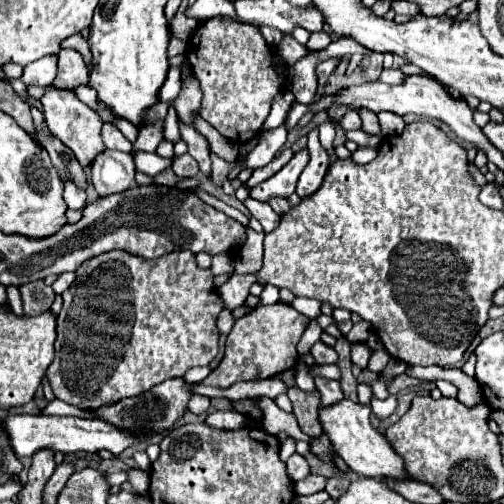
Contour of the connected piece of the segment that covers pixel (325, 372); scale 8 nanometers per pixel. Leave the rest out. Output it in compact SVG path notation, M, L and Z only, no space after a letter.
M330 364L330 366L314 366L314 368L308 368L312 376L324 376L324 378L334 378L334 380L340 380L340 368L336 364Z

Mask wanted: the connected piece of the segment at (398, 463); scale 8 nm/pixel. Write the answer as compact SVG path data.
M342 400L330 408L320 408L320 422L324 432L330 436L330 442L338 456L350 466L352 472L366 478L392 478L392 480L410 480L410 474L404 470L404 460L394 452L384 434L380 434L370 424L370 406L356 404L352 400Z

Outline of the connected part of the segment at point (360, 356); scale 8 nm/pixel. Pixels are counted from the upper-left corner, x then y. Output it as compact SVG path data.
M352 342L350 344L350 358L354 364L358 364L360 368L366 368L368 358L370 358L370 346L366 342Z

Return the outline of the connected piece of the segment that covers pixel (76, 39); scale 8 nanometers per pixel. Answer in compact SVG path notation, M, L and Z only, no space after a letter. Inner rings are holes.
M82 34L66 38L66 42L62 42L61 48L74 48L74 50L78 50L82 54L82 58L86 60L86 66L92 68L92 64L90 64L90 48L88 48L88 42L82 38Z

